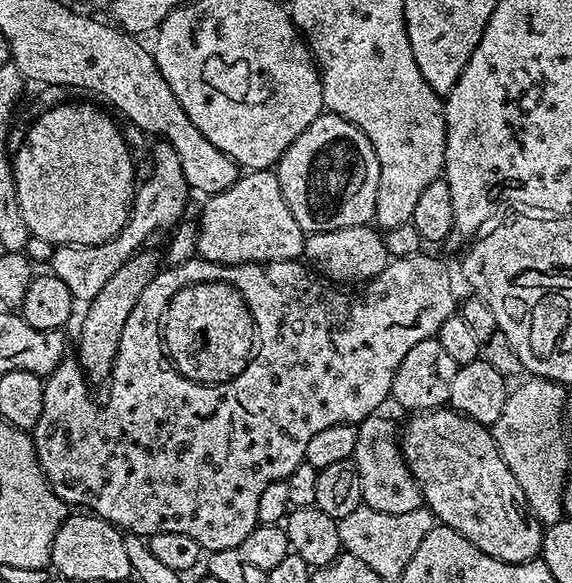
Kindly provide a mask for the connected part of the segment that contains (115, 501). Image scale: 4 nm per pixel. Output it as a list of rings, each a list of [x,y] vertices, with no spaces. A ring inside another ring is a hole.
[[[427,254],[402,258],[401,260],[389,259],[388,265],[374,279],[367,281],[361,287],[364,288],[361,292],[343,292],[340,289],[343,287],[321,282],[300,260],[268,260],[264,264],[215,264],[209,260],[193,258],[181,264],[168,264],[161,267],[160,275],[152,279],[150,286],[146,286],[146,290],[142,290],[142,298],[138,298],[134,310],[130,310],[130,318],[126,318],[126,326],[122,330],[124,342],[118,346],[118,354],[112,367],[113,373],[118,374],[126,371],[128,364],[147,362],[148,352],[144,348],[159,349],[162,344],[161,337],[159,335],[152,336],[148,327],[151,324],[163,325],[170,298],[174,298],[174,294],[178,294],[178,290],[202,282],[233,284],[244,295],[246,306],[254,318],[258,347],[255,349],[252,362],[242,370],[242,374],[233,376],[229,384],[201,384],[193,388],[189,387],[185,377],[180,374],[171,374],[172,376],[166,377],[161,384],[131,384],[128,380],[116,378],[107,385],[107,388],[109,387],[108,401],[105,402],[104,408],[99,408],[92,401],[91,394],[88,393],[90,385],[84,378],[83,370],[80,369],[79,359],[65,358],[56,365],[55,370],[48,373],[44,380],[42,414],[38,414],[38,422],[30,430],[30,435],[32,445],[36,448],[40,469],[48,479],[48,485],[52,487],[54,494],[58,494],[58,498],[63,500],[65,505],[77,504],[80,507],[77,509],[87,510],[89,513],[101,516],[106,522],[113,524],[115,528],[127,530],[133,536],[147,538],[154,534],[162,534],[166,530],[174,530],[174,534],[186,534],[190,538],[194,538],[194,542],[198,542],[201,549],[217,552],[218,550],[238,548],[242,542],[246,542],[246,534],[253,532],[258,523],[258,501],[262,495],[262,490],[266,490],[266,486],[270,486],[270,482],[287,480],[289,474],[298,465],[304,463],[306,442],[310,442],[310,438],[314,438],[314,434],[318,434],[318,430],[326,430],[326,426],[338,426],[339,424],[359,425],[361,420],[381,411],[380,403],[384,399],[386,401],[389,399],[392,379],[402,362],[402,358],[406,358],[410,346],[435,337],[442,322],[446,322],[446,318],[450,318],[457,311],[458,295],[456,296],[455,290],[452,289],[452,280],[448,277],[447,266],[442,261],[435,260],[434,257],[427,256]],[[180,399],[184,399],[192,407],[192,412],[180,408]]]

